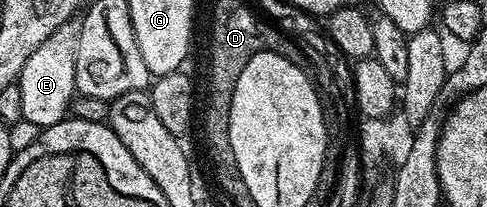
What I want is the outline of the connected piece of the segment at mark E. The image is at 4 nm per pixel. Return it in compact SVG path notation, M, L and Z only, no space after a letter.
M58 36L45 39L19 72L17 82L21 91L21 111L26 124L46 127L56 125L68 116L73 98L76 96L75 87L75 51L70 40L59 41Z

